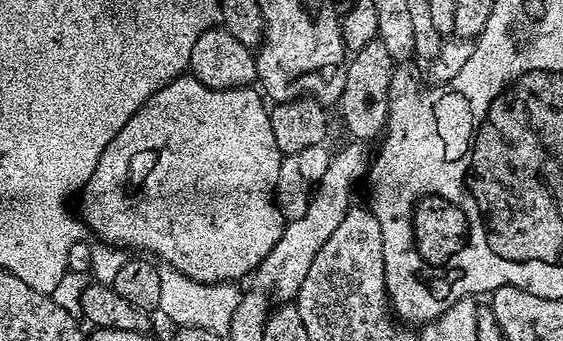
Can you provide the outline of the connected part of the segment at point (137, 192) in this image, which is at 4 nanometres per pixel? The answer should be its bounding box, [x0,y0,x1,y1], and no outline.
[79,77,286,283]

